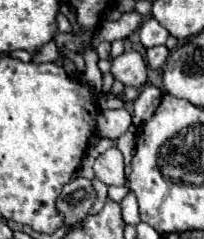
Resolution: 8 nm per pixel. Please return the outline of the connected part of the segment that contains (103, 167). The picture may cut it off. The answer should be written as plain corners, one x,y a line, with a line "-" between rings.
108,148
106,152
102,152
94,162
94,174
106,186
124,186
126,174
122,152
118,148

